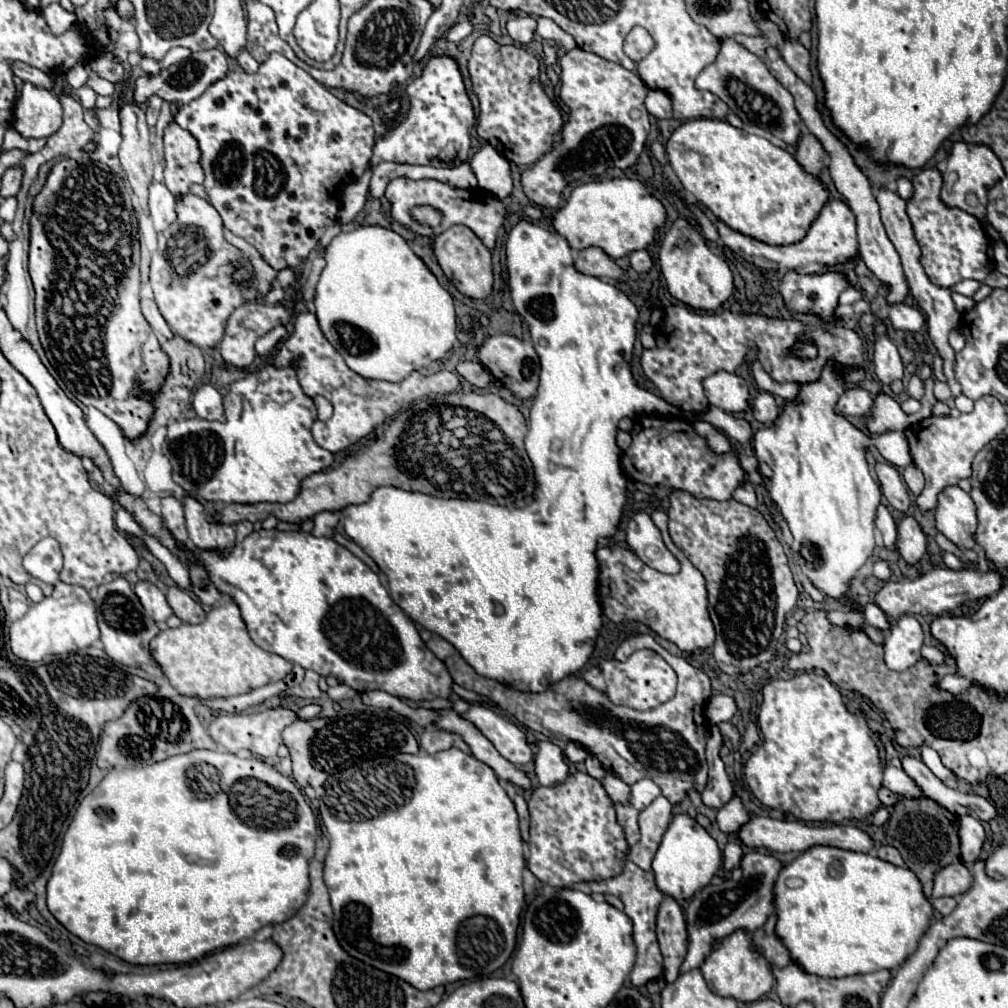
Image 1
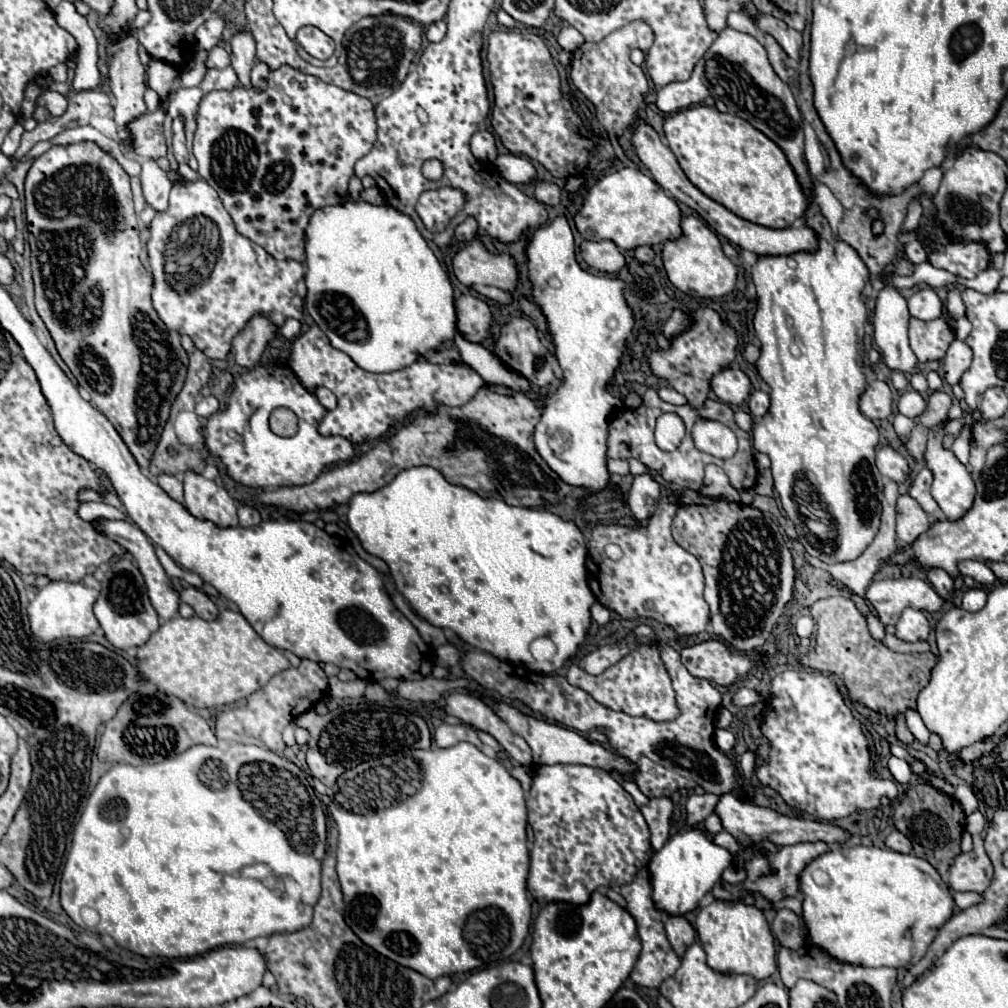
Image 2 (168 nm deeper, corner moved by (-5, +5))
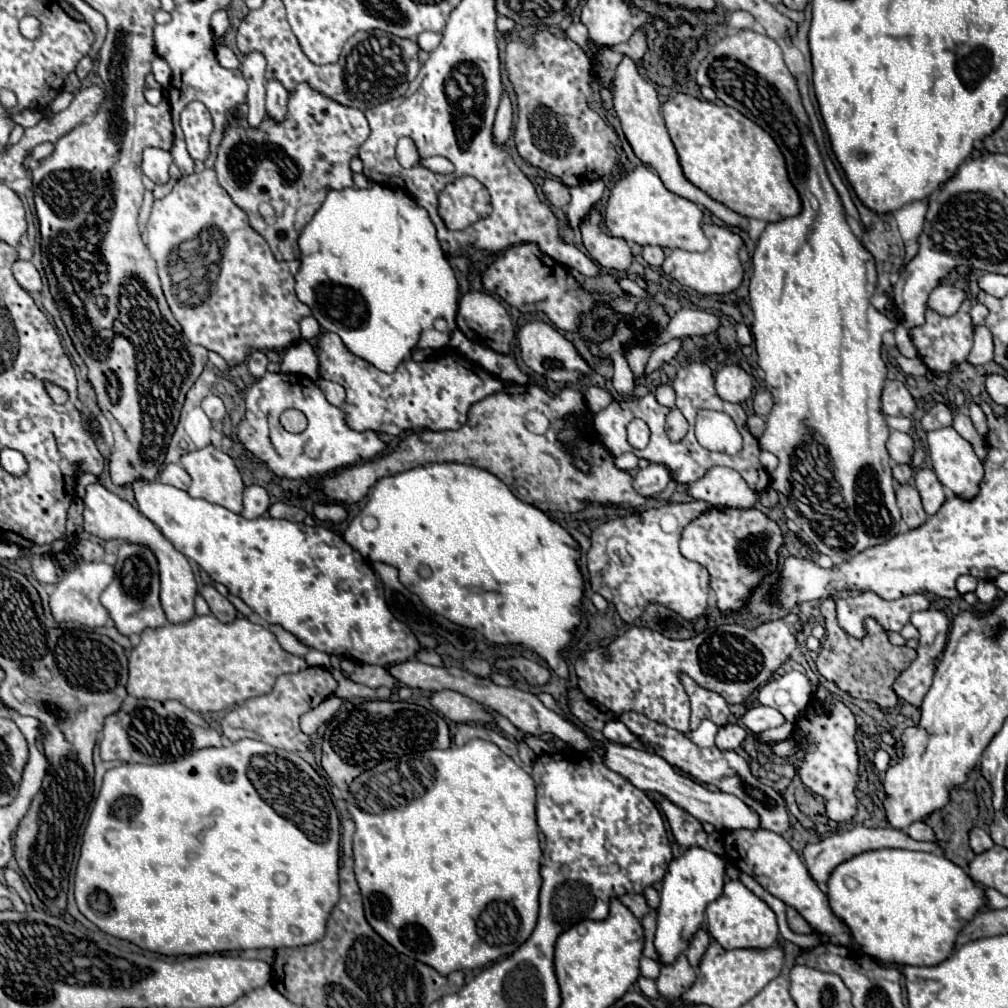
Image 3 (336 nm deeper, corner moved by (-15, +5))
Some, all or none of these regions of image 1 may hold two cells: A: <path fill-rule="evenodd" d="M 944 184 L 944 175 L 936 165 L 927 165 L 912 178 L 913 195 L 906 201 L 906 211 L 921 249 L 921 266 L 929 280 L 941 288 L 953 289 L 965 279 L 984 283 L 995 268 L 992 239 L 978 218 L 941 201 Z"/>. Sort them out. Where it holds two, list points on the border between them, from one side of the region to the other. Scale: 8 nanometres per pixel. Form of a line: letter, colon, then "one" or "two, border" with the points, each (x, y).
A: one

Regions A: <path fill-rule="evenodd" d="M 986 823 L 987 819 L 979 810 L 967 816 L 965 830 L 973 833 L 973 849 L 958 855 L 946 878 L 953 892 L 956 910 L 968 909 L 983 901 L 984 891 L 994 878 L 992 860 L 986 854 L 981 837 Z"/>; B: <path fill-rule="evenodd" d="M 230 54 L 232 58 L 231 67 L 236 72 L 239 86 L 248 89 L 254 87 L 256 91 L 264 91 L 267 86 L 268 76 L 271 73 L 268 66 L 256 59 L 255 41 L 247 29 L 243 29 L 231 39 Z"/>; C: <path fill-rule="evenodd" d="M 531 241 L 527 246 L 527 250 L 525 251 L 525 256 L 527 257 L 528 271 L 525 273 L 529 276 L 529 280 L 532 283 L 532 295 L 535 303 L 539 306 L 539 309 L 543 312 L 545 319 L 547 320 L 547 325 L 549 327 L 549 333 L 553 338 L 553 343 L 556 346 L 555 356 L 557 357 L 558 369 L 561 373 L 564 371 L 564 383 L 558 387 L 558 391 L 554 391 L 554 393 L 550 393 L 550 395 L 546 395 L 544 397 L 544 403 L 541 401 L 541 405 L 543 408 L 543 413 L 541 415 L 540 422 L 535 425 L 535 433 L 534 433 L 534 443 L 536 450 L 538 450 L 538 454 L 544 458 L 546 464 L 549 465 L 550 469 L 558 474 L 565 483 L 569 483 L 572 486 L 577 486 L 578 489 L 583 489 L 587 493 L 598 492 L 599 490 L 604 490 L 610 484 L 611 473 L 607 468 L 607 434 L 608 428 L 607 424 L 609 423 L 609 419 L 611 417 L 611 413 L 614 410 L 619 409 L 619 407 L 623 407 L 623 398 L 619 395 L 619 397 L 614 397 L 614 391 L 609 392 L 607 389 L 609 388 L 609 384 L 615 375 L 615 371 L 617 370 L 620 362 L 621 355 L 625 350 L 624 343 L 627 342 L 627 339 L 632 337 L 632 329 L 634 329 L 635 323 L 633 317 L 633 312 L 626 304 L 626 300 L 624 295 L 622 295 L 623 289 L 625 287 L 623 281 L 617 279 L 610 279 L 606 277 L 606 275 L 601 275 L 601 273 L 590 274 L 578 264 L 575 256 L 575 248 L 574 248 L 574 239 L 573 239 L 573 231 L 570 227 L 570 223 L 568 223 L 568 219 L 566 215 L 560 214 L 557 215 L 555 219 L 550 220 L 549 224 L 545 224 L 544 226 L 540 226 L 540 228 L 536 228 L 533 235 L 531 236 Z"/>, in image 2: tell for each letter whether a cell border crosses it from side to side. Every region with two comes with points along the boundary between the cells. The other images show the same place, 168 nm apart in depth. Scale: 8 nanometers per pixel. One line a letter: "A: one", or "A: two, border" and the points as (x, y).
A: two, border (953, 892), (974, 891), (982, 894)
B: two, border (257, 60), (250, 71), (250, 83), (253, 86)
C: one

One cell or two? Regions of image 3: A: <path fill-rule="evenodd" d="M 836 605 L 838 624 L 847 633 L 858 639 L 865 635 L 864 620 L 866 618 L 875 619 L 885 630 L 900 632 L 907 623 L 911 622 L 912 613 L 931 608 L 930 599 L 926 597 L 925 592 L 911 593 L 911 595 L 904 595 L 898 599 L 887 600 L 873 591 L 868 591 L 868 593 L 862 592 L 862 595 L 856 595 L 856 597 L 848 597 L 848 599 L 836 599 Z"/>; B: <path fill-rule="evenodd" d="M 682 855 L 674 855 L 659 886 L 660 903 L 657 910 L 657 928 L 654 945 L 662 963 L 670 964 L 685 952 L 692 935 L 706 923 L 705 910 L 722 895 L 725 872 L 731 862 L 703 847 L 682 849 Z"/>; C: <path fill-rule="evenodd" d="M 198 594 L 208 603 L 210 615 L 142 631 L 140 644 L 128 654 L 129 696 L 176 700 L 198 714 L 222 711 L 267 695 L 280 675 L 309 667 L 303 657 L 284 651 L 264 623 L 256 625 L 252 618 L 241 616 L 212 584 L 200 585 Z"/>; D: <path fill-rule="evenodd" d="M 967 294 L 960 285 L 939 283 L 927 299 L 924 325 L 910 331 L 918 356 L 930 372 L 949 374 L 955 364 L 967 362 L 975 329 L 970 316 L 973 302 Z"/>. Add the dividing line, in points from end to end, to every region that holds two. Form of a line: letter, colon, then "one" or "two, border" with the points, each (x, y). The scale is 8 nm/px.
A: one
B: one
C: two, border (210, 614), (213, 614), (222, 622), (229, 622), (239, 615)
D: two, border (966, 298), (961, 302), (958, 309), (949, 316), (943, 316), (931, 308), (927, 309)

